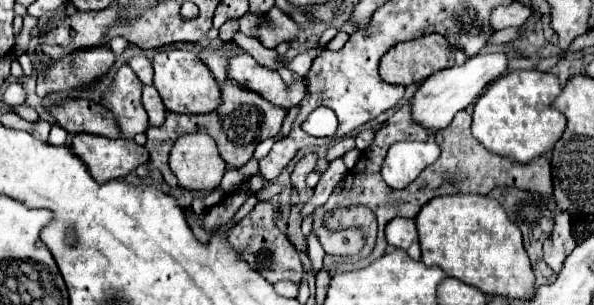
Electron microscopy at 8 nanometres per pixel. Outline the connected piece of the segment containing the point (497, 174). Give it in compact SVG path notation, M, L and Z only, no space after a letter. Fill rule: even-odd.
M407 102L405 106L401 106L385 126L381 126L373 138L373 142L365 148L363 156L359 158L359 162L347 172L347 176L335 186L333 194L329 196L329 200L323 204L323 212L333 210L333 208L341 208L341 206L353 206L353 204L363 204L367 208L373 210L373 214L377 216L379 222L379 232L377 232L377 244L371 252L371 260L377 260L385 254L387 248L387 240L383 234L383 228L389 220L393 220L395 216L409 216L415 218L419 214L419 210L433 198L437 196L447 196L447 194L481 194L485 196L489 190L493 190L493 186L515 186L519 190L529 190L529 192L537 192L543 196L545 204L549 206L553 220L555 220L555 228L549 236L549 240L543 244L543 254L545 254L545 264L559 274L563 268L565 258L571 254L571 250L577 246L573 236L572 221L569 212L559 210L557 204L553 202L553 180L551 180L551 162L545 156L539 156L527 164L509 160L505 156L497 156L491 154L481 142L477 142L471 132L469 132L469 114L465 110L457 112L457 116L453 118L451 126L447 126L445 130L437 132L435 142L441 148L439 158L427 166L419 178L409 184L403 190L391 190L389 186L379 178L379 164L385 160L385 154L389 150L389 146L393 142L411 142L411 140L425 140L425 130L415 126L411 120L411 104Z

